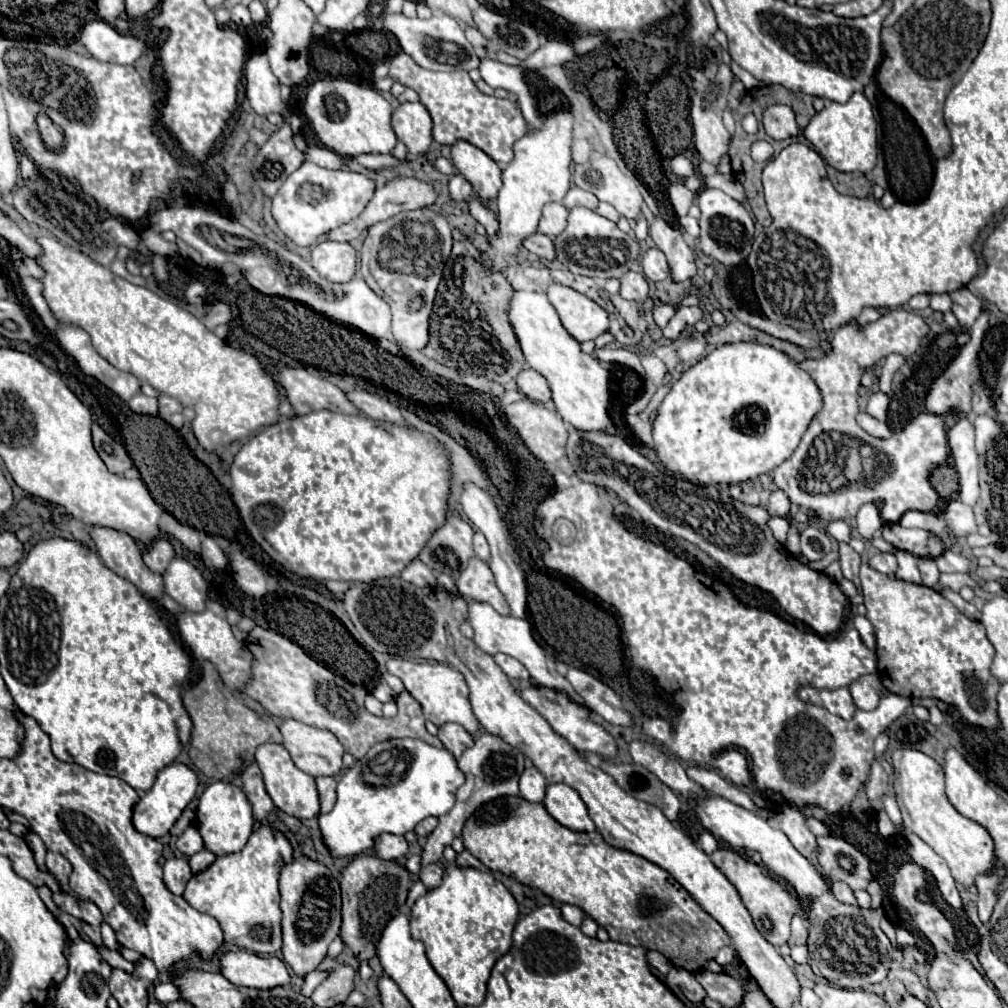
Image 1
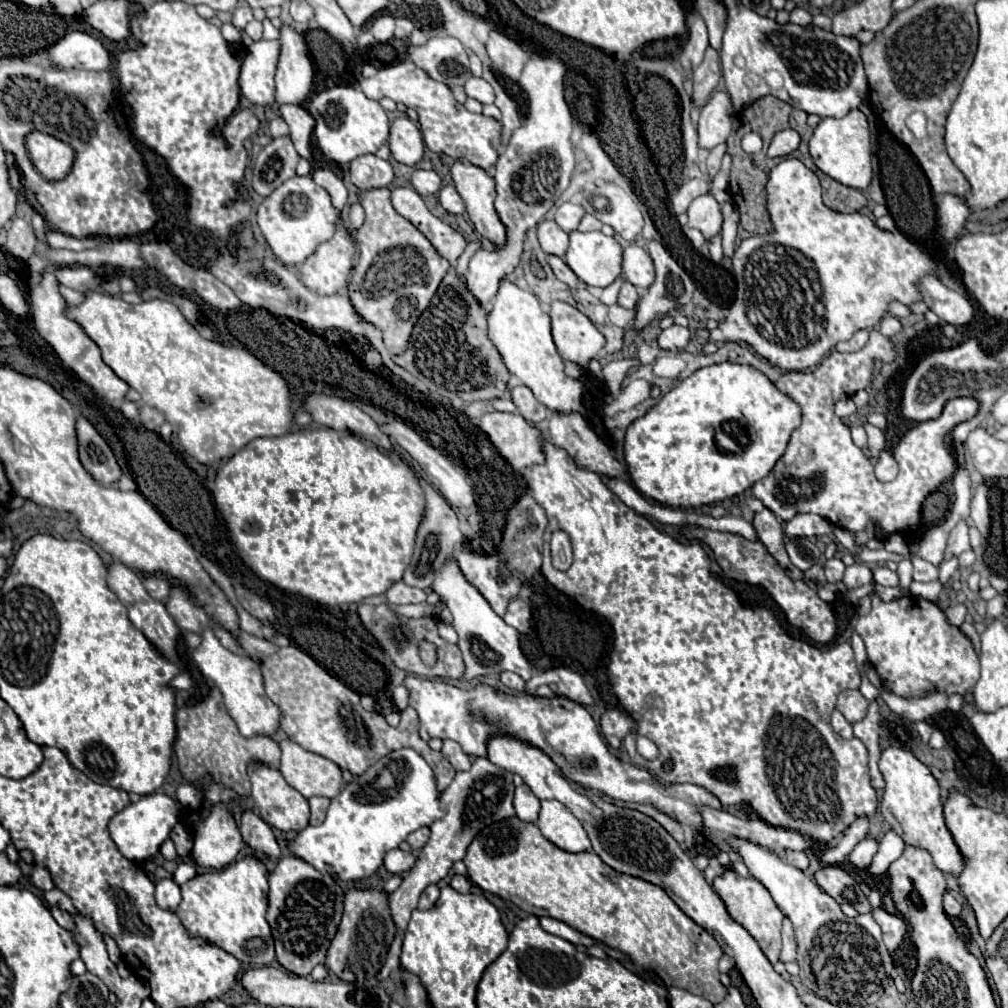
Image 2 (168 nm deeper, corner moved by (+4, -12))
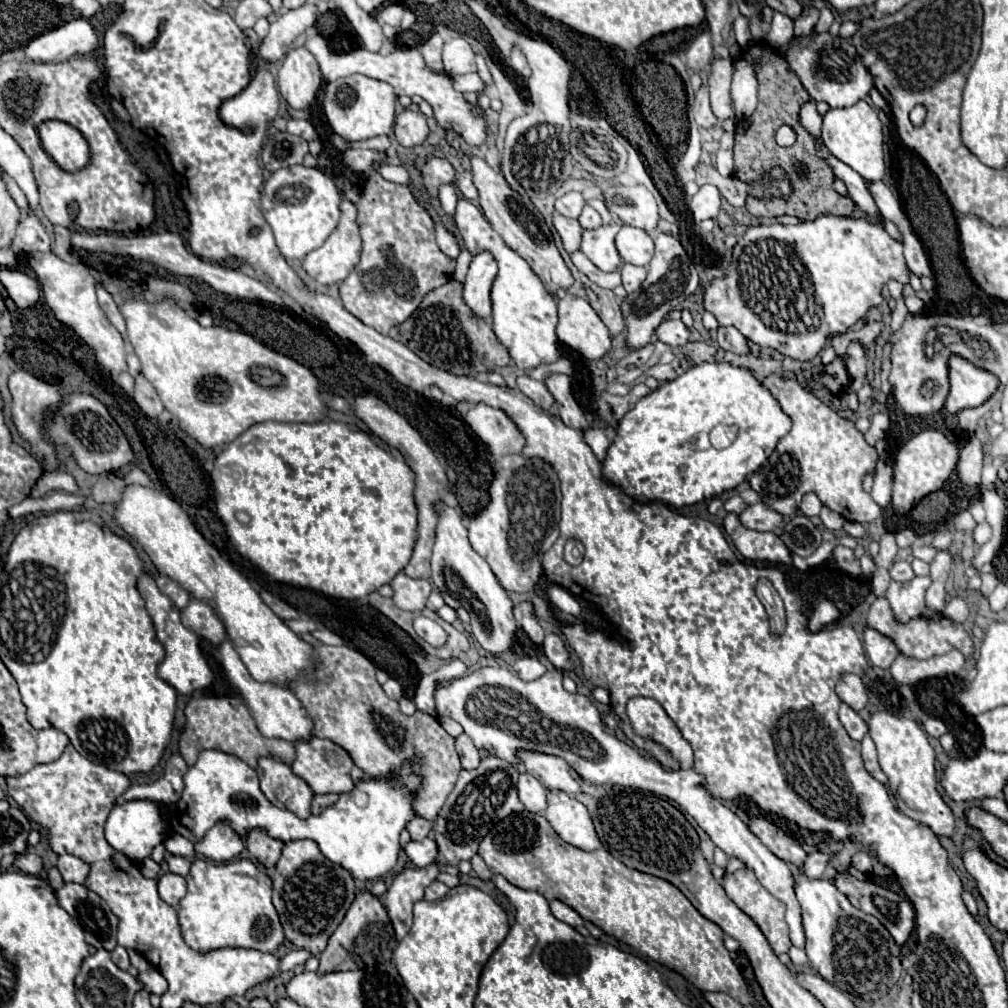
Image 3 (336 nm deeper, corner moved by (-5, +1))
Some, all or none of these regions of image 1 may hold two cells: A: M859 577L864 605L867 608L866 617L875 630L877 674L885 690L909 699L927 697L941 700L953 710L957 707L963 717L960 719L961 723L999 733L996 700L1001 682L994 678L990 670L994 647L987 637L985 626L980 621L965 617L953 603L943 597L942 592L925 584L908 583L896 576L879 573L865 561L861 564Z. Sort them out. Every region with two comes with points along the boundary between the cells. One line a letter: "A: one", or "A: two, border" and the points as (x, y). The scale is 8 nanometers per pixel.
A: one

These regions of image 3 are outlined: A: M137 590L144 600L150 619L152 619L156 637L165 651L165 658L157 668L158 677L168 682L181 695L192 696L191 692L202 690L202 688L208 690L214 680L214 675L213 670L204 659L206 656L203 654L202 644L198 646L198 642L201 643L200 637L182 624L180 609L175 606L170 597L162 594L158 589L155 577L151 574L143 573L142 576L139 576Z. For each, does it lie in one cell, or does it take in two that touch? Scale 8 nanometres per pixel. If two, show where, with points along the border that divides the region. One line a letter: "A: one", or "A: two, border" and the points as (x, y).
A: one

